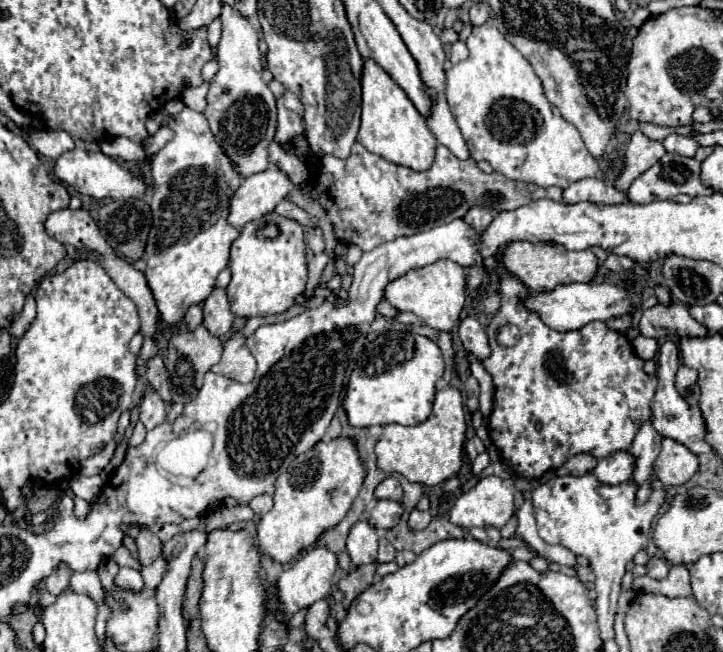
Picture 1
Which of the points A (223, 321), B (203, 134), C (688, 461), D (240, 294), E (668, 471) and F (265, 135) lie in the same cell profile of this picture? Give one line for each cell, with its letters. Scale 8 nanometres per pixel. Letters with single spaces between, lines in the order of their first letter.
A
B
C E
D
F

